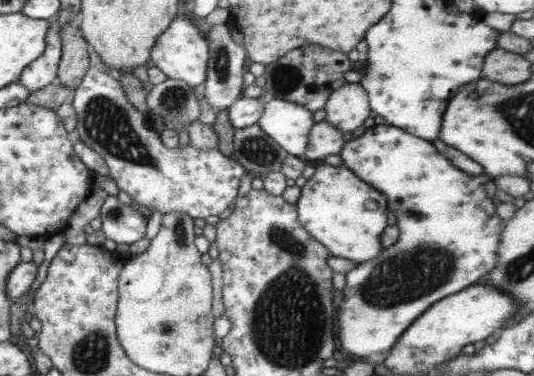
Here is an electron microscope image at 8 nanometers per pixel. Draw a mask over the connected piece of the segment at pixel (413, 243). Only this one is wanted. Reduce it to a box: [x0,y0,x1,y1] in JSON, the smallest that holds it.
[336,123,505,359]

